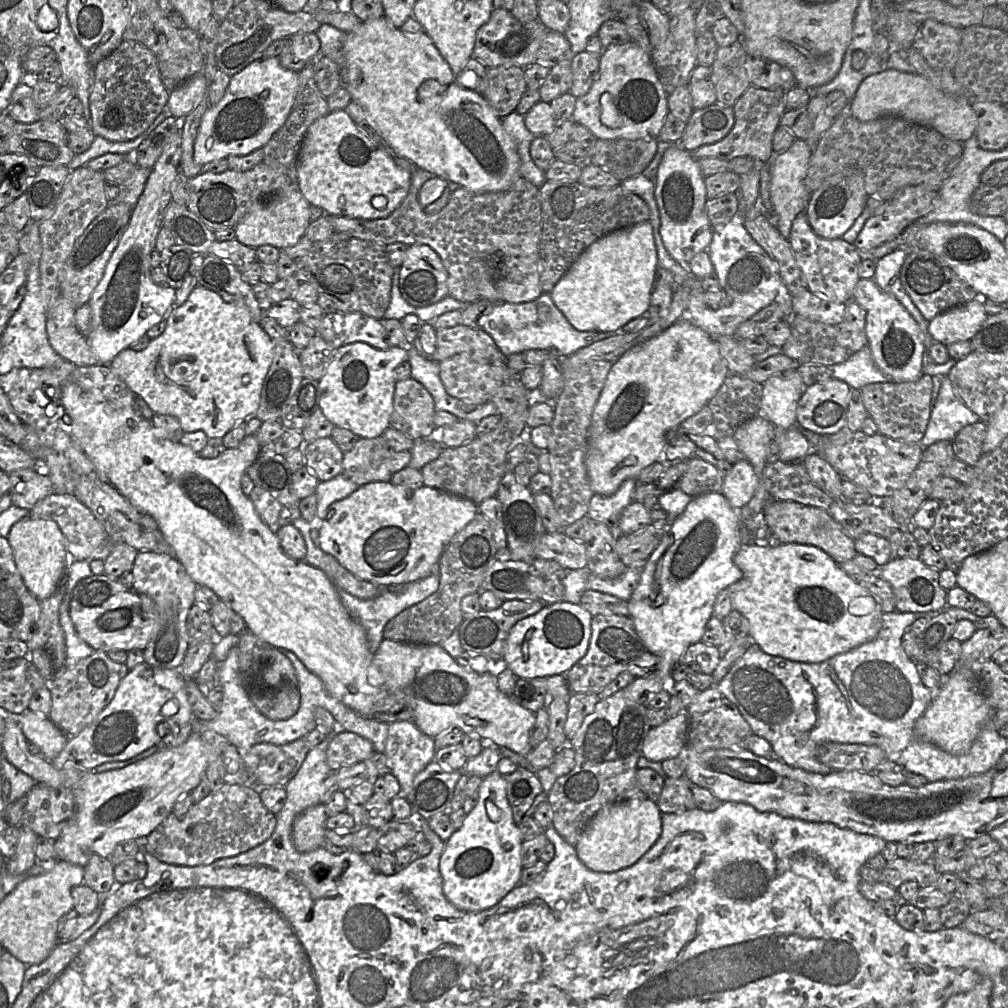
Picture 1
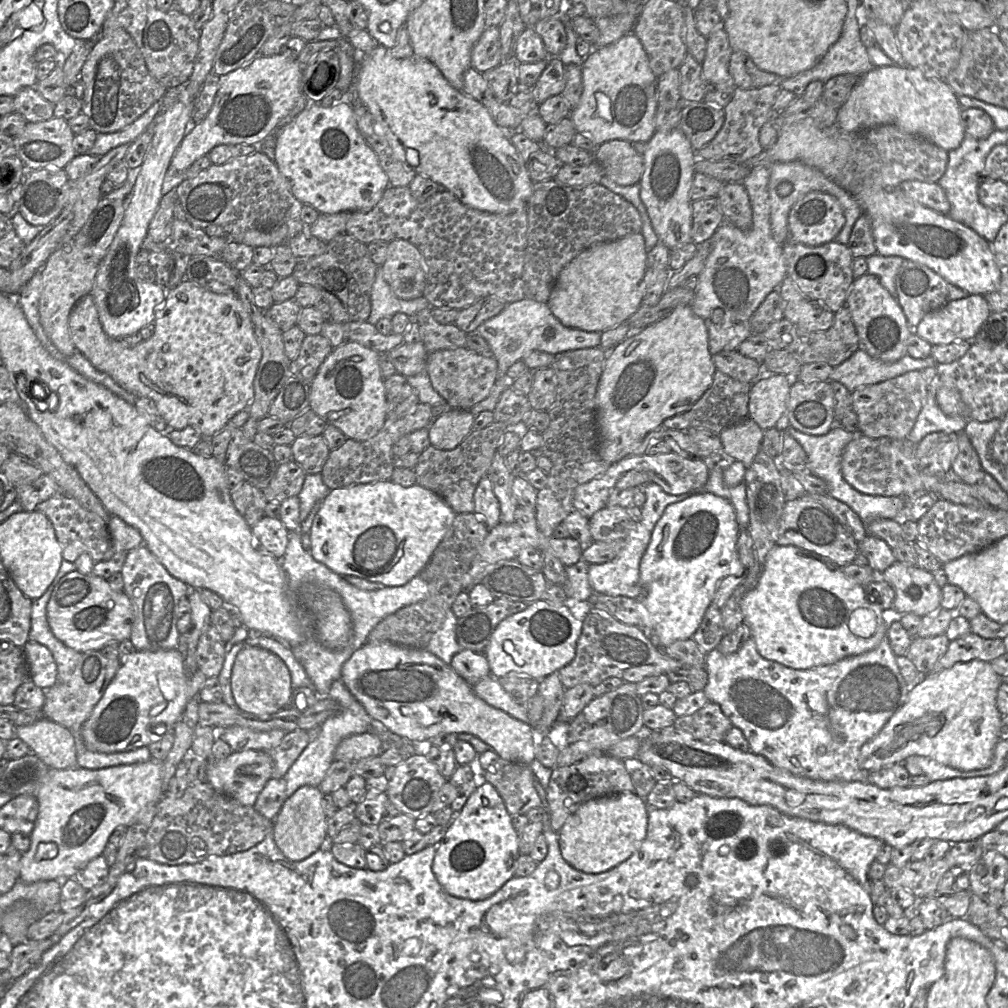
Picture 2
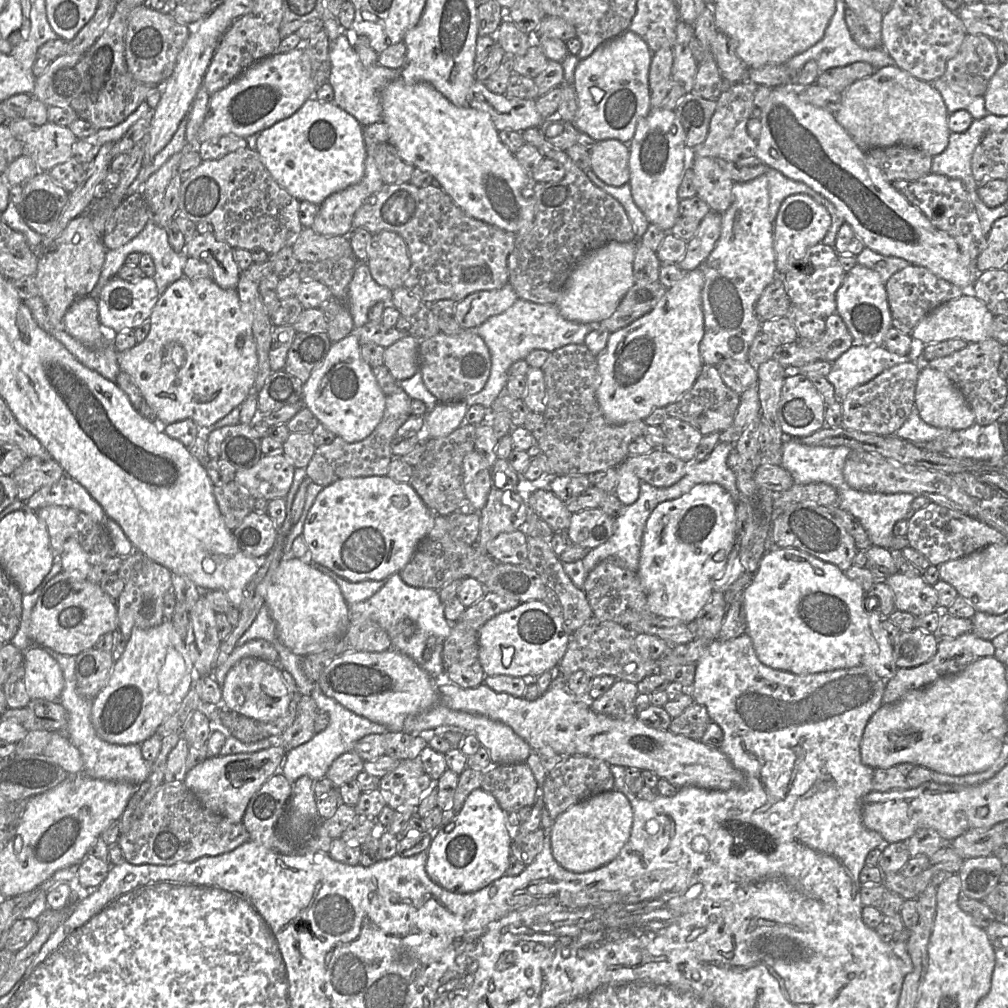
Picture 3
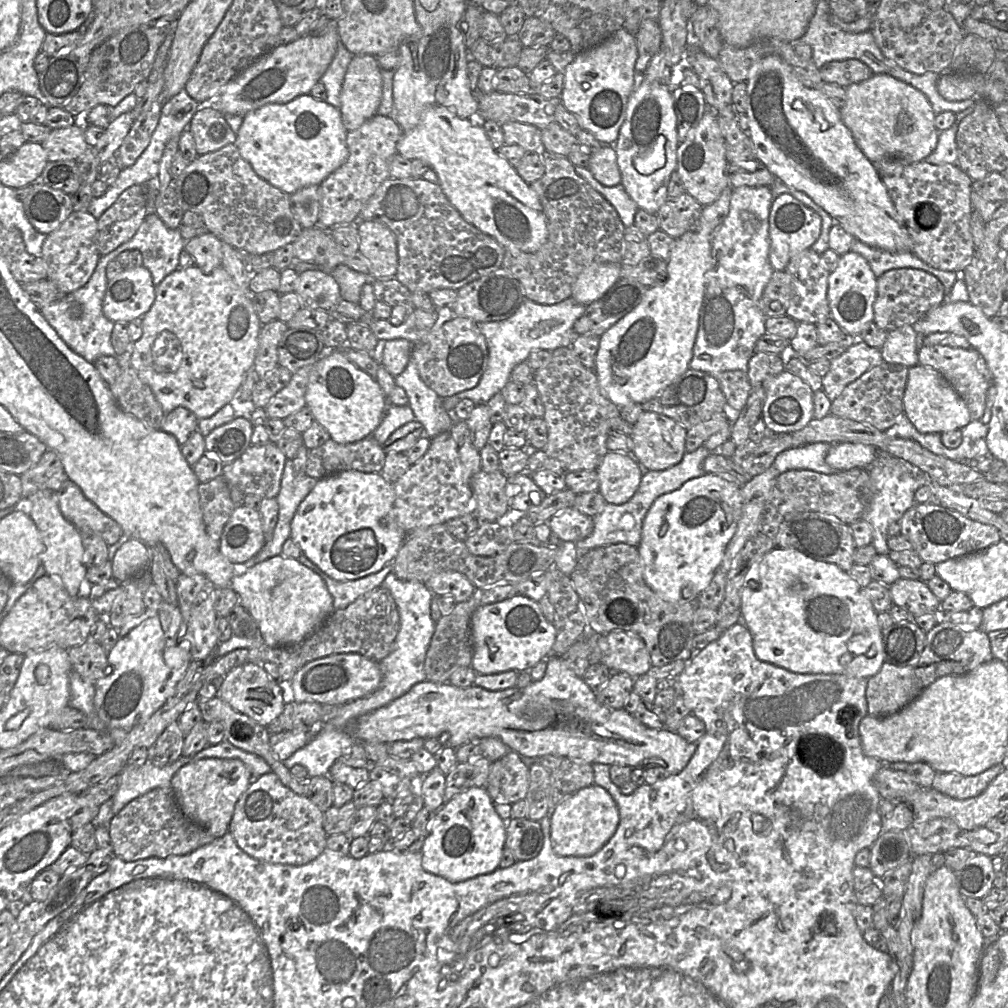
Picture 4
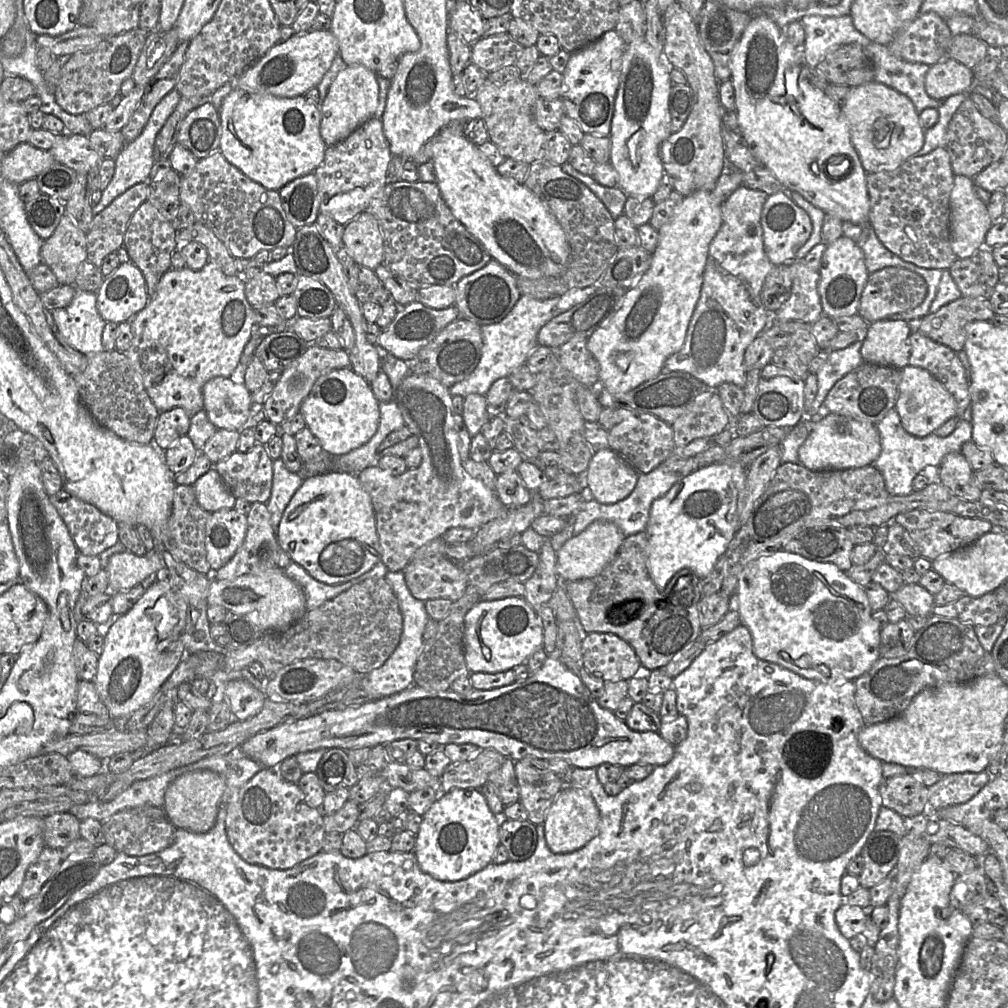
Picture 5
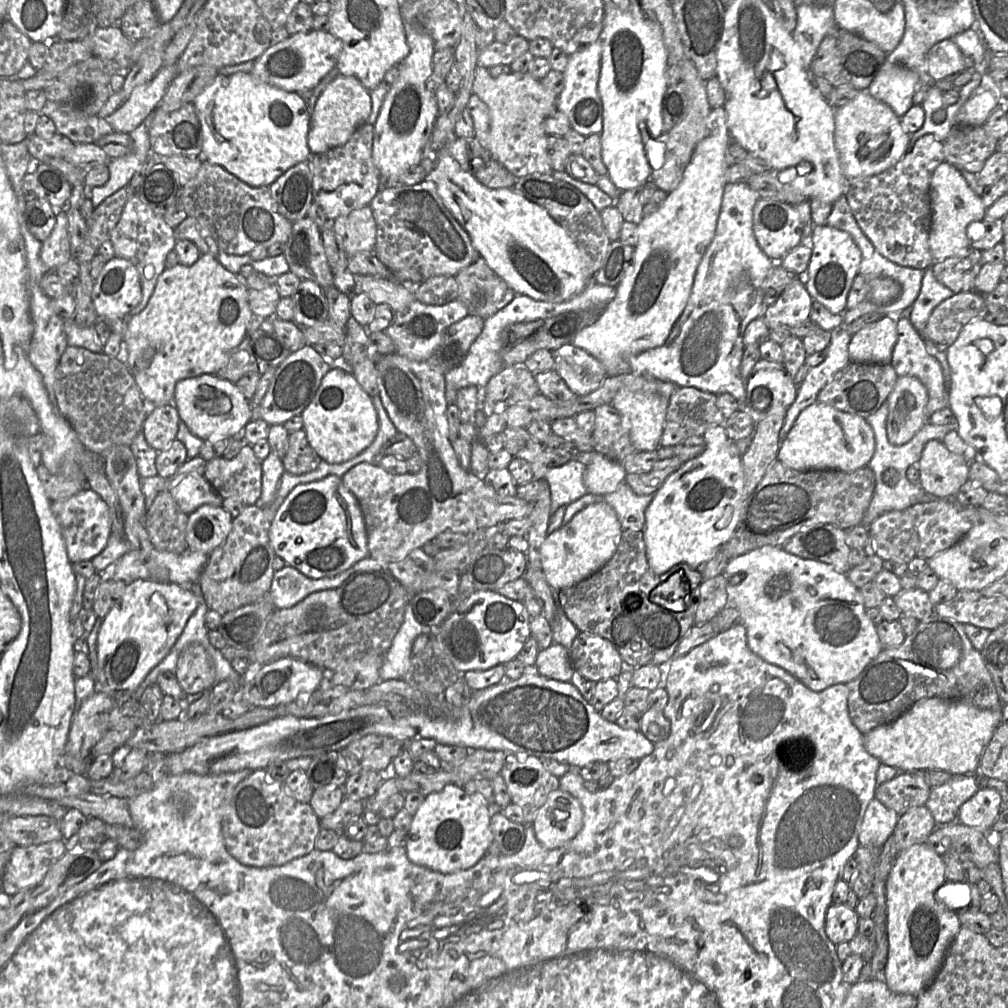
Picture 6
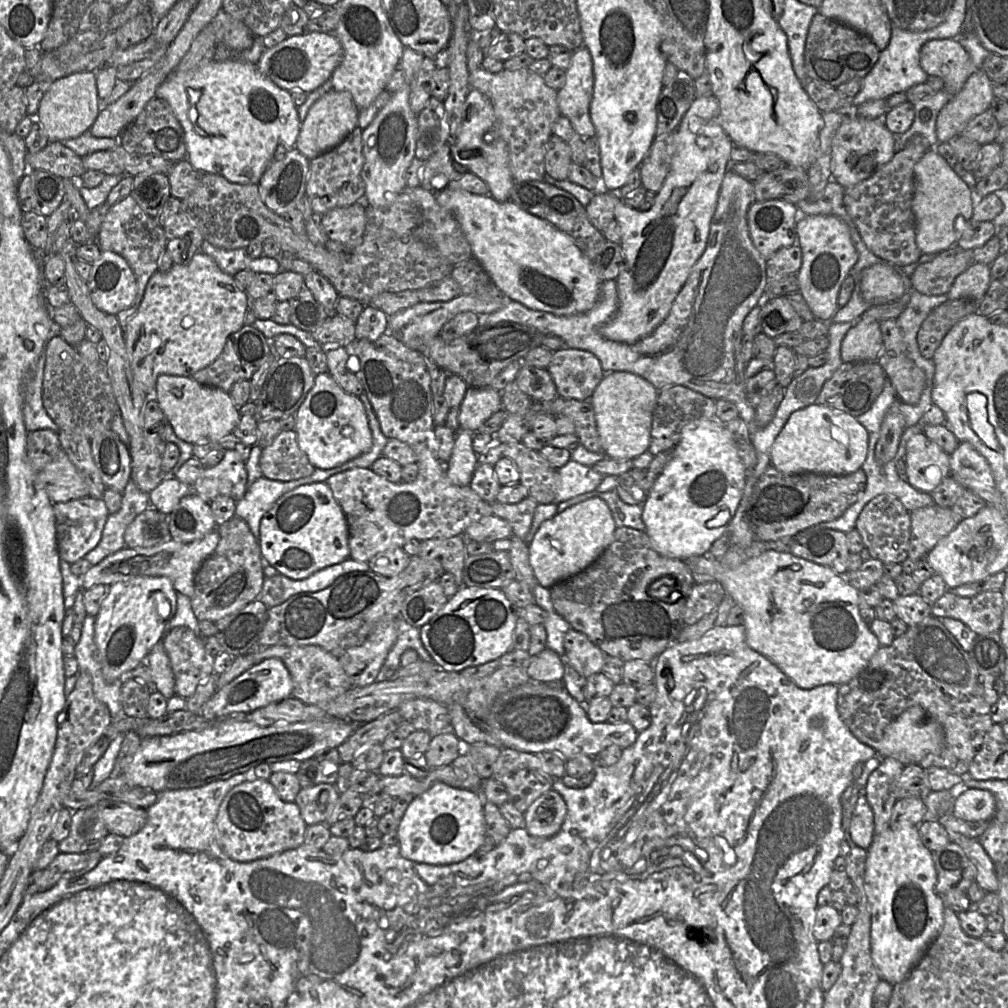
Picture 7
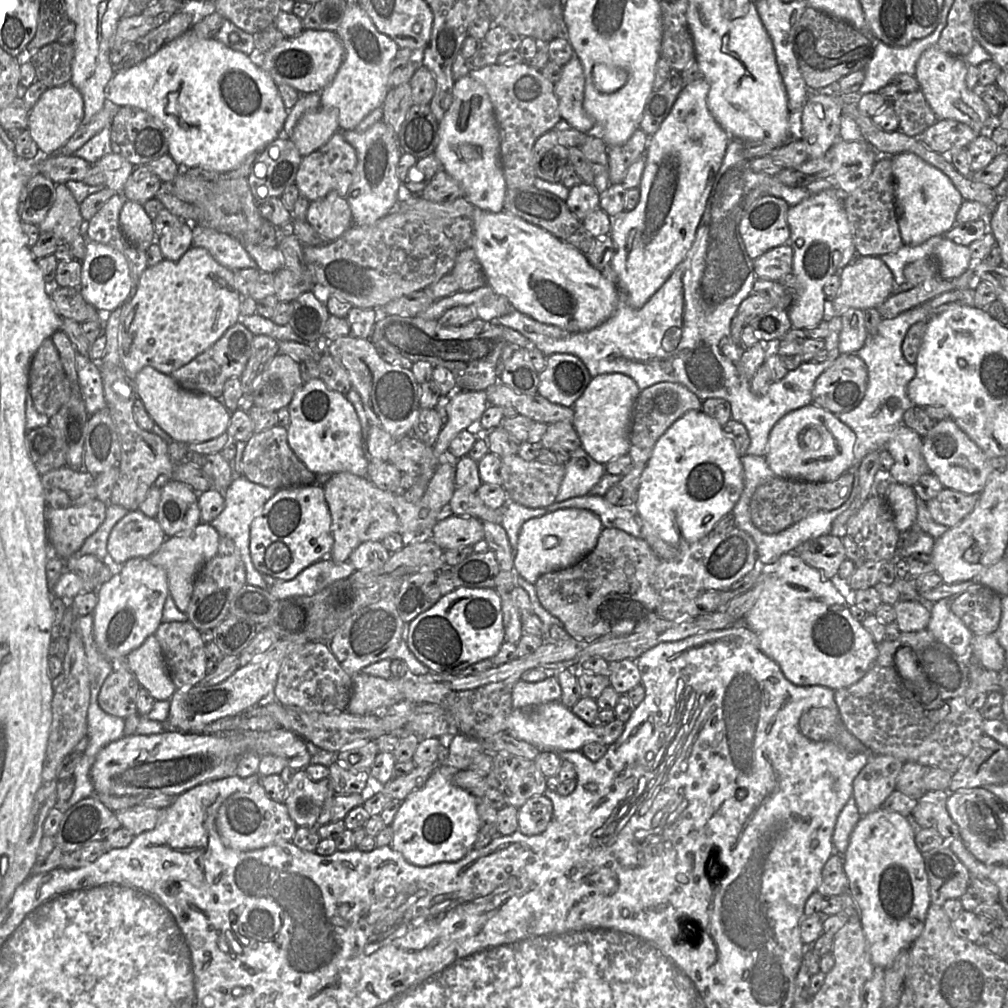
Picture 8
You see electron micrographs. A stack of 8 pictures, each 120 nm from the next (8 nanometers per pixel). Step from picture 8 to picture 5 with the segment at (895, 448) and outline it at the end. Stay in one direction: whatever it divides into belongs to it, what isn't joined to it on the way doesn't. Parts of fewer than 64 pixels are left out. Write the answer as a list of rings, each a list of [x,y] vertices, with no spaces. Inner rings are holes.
[[[949,453],[942,459],[937,481],[959,498],[980,501],[982,490],[974,482],[972,466],[961,453]]]

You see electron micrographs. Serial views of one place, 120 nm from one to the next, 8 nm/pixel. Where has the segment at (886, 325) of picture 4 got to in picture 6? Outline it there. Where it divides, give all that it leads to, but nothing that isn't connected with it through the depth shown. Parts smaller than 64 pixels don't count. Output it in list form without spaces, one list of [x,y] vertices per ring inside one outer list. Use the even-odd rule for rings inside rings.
[[[858,274],[847,297],[847,309],[856,307],[863,300],[888,304],[899,298],[901,291],[900,283],[893,278],[880,276],[866,280],[862,274]]]

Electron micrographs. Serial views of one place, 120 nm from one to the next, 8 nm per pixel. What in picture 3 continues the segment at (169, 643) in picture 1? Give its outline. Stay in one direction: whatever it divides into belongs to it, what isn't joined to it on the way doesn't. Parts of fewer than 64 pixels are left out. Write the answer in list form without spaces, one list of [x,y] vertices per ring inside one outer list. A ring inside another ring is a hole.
[[[134,551],[124,558],[118,575],[124,582],[124,590],[116,602],[118,630],[128,641],[134,629],[153,628],[165,621],[164,595],[172,589],[172,573],[143,553]]]

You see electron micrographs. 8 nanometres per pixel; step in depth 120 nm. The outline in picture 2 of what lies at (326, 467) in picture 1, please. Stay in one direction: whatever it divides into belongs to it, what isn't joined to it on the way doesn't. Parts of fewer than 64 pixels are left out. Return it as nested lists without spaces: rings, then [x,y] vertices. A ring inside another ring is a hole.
[[[323,436],[296,437],[290,447],[293,461],[306,474],[321,474],[331,451]]]

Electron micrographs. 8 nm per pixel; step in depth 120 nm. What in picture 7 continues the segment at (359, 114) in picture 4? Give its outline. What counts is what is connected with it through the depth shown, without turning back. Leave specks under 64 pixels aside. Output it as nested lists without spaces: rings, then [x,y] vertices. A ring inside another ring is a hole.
[[[330,90],[309,108],[300,126],[296,149],[311,160],[336,147],[357,127],[359,113],[349,92]]]

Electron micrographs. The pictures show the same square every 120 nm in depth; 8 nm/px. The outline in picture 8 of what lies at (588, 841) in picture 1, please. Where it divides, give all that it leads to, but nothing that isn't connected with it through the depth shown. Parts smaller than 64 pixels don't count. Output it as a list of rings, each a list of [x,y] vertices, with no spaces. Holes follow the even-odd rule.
[[[545,795],[530,798],[518,809],[518,831],[525,836],[542,834],[553,816],[553,804]]]

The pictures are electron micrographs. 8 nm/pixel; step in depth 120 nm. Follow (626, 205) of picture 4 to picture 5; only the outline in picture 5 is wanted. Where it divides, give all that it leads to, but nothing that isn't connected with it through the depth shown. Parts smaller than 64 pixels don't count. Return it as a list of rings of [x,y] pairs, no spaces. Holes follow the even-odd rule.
[[[569,163],[562,164],[561,168],[565,173],[585,184],[601,200],[614,219],[624,214],[624,205],[628,195],[620,187],[603,186],[593,176],[582,174]]]

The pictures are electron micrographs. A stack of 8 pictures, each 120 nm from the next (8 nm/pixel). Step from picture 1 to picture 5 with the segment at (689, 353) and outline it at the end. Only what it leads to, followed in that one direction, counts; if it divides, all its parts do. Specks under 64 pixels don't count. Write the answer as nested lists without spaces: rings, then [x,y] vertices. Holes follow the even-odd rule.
[[[696,191],[684,197],[668,223],[658,230],[658,245],[652,253],[649,269],[627,289],[622,306],[605,326],[586,339],[587,349],[599,366],[599,385],[602,388],[611,394],[626,393],[658,376],[664,370],[666,359],[682,348],[701,294],[710,244],[721,226],[721,205],[714,202],[711,192]]]

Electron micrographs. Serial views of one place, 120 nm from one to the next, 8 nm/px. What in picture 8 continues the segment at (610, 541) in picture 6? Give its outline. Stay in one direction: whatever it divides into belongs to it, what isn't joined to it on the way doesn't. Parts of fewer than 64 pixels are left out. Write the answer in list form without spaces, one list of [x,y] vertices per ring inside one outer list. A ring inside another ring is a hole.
[[[566,508],[532,518],[521,527],[514,554],[514,570],[534,585],[541,575],[578,563],[595,548],[603,529],[600,518],[587,509]]]

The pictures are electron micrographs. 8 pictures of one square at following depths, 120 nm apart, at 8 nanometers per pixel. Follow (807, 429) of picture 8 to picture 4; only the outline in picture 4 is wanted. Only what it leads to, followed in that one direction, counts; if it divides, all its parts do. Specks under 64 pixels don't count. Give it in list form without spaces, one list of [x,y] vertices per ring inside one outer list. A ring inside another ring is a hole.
[[[861,443],[831,444],[826,463],[837,471],[866,469],[877,457],[878,450]]]

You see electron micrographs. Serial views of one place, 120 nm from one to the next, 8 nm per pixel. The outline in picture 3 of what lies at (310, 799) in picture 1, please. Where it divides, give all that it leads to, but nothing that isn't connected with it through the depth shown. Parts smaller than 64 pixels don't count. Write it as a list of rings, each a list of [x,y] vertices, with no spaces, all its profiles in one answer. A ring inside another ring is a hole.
[[[315,683],[311,696],[316,702],[318,710],[328,714],[329,724],[321,732],[316,733],[309,741],[291,749],[277,773],[283,774],[286,779],[293,783],[301,776],[310,776],[314,781],[325,777],[329,767],[340,755],[352,751],[357,741],[370,734],[384,734],[387,728],[381,724],[356,714],[341,705],[335,699],[326,696]]]

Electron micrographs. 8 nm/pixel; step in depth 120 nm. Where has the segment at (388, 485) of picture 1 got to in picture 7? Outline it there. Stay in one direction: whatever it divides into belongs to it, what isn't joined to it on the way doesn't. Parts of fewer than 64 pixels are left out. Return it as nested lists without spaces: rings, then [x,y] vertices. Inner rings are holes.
[[[325,482],[301,485],[282,495],[261,519],[258,541],[262,558],[293,580],[350,558],[347,520]]]

